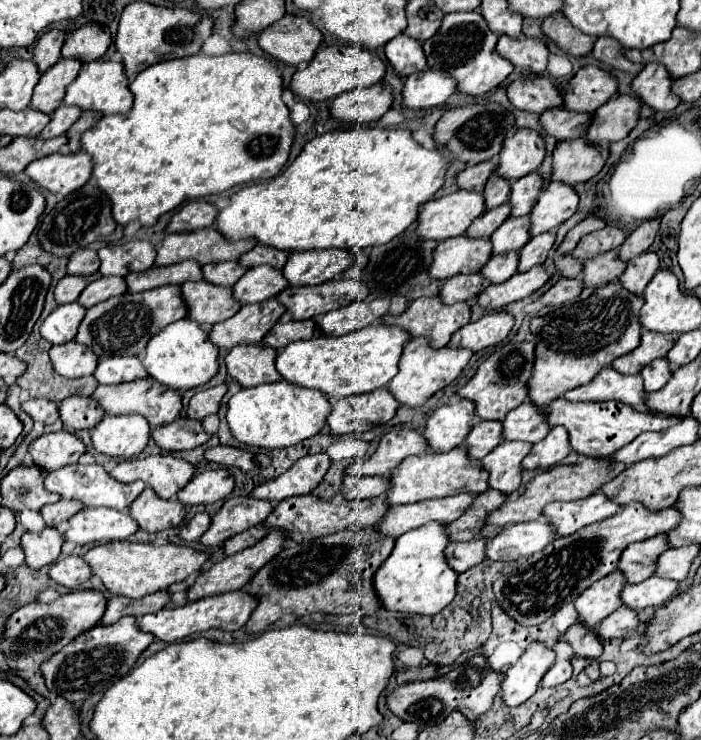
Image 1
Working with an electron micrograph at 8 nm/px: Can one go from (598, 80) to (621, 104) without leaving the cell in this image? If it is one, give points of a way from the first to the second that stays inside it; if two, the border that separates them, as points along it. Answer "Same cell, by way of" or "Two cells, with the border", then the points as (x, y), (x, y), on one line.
Two cells, with the border (592, 114), (594, 114), (600, 107), (602, 107), (602, 105), (605, 105), (613, 96), (615, 96), (615, 94), (617, 94)

